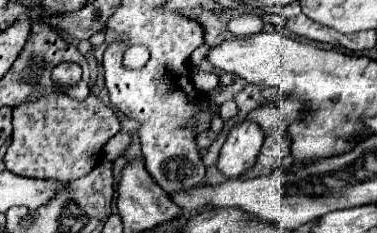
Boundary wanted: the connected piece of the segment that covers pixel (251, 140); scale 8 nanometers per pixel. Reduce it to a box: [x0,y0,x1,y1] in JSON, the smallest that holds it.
[218,122,264,178]

